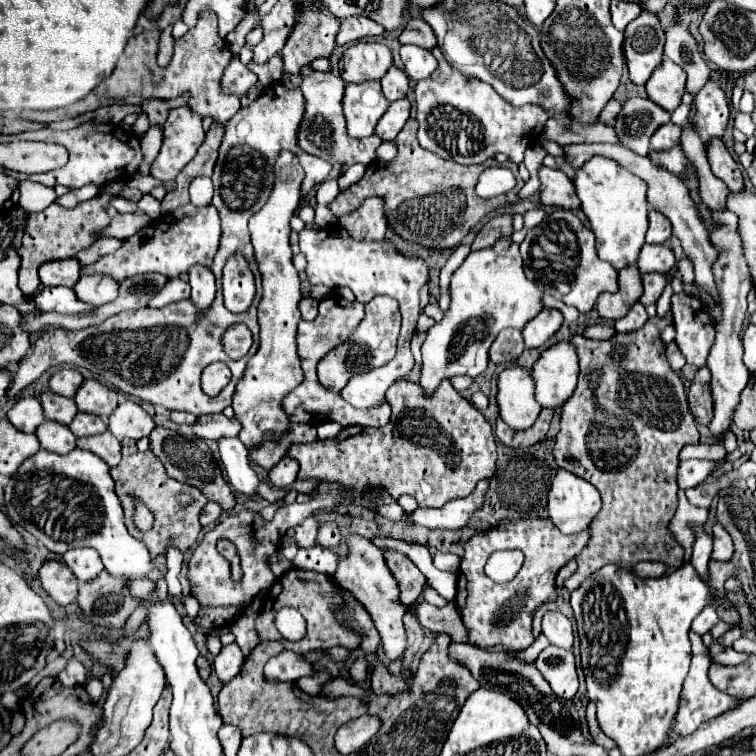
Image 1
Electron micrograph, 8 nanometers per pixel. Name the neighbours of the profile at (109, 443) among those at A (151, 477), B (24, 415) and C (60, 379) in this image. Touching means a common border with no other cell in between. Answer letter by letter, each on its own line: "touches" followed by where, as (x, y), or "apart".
A: touches (121, 455)
B: apart
C: apart

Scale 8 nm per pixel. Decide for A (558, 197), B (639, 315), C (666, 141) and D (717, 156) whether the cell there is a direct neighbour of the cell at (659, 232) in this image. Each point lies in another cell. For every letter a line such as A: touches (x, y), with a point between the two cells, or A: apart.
A: apart
B: apart
C: apart
D: apart

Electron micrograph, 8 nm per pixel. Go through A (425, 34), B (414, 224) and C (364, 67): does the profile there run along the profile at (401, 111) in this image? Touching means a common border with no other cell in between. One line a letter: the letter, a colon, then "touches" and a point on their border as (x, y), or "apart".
A: apart
B: touches (401, 129)
C: apart

